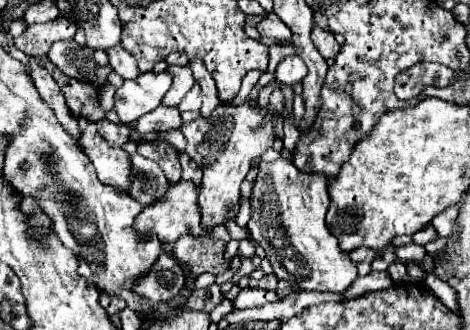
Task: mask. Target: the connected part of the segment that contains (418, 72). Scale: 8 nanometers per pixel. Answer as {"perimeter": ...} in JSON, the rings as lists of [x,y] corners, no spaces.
{"perimeter":[[[418,63],[396,77],[394,93],[398,99],[408,101],[418,97],[422,89],[426,89],[428,85],[446,87],[450,81],[452,81],[452,69],[438,63]]]}

